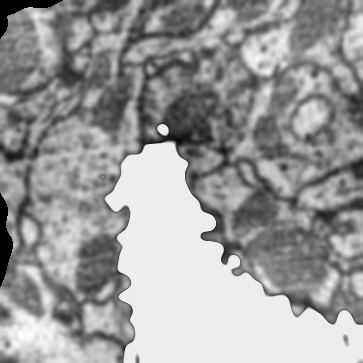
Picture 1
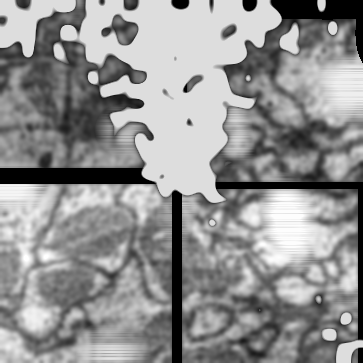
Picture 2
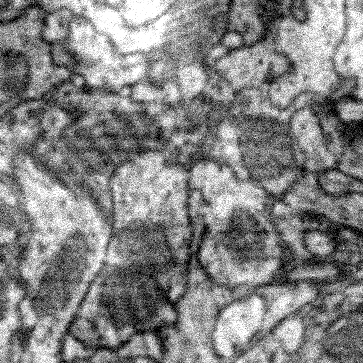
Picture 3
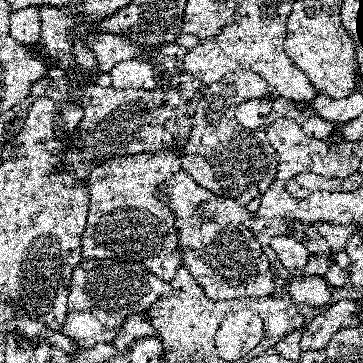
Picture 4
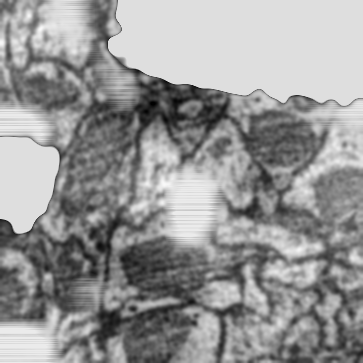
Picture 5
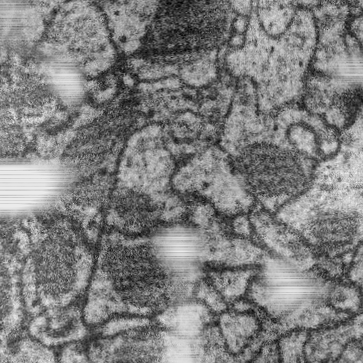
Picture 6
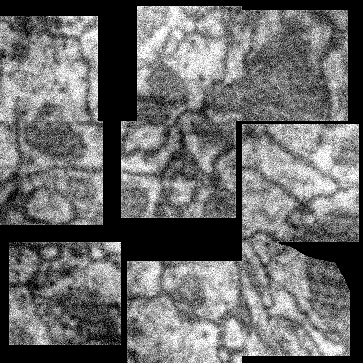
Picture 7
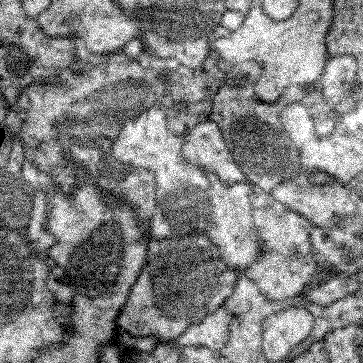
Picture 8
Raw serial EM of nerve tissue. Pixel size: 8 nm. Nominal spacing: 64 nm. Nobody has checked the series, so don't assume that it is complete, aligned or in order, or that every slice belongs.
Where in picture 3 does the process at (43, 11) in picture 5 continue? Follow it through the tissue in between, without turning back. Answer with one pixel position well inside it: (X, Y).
(89, 54)

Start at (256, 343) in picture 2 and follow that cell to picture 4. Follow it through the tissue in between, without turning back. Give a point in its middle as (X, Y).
(289, 348)

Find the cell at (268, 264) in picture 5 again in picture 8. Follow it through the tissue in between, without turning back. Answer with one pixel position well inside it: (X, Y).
(324, 295)

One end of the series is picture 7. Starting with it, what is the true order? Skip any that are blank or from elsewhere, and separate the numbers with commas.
7, 1, 2, 4, 3, 8, 6, 5

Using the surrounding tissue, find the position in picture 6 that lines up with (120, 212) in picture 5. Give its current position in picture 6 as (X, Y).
(113, 211)

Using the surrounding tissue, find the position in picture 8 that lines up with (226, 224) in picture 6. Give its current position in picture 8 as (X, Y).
(273, 223)

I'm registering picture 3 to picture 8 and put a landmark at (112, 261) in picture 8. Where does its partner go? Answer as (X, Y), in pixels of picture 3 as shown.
(73, 275)

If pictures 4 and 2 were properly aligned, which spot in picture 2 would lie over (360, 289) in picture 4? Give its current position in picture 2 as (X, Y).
(345, 291)

